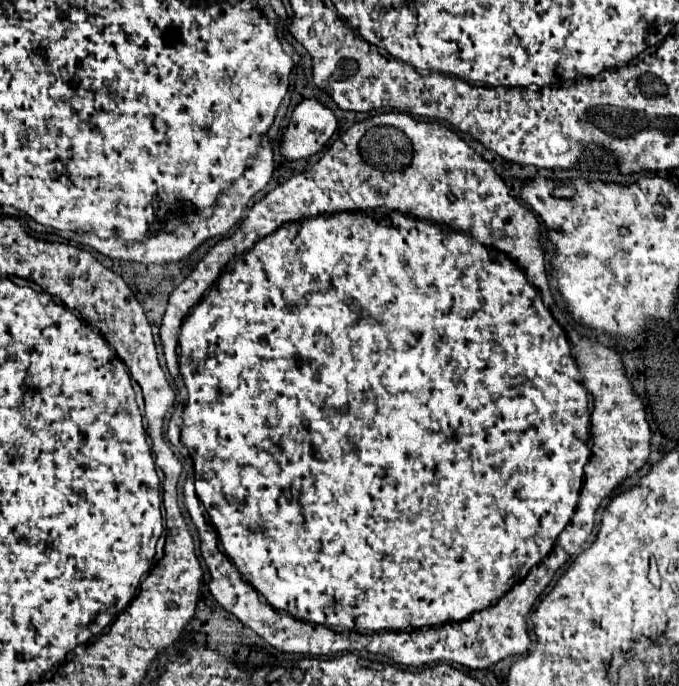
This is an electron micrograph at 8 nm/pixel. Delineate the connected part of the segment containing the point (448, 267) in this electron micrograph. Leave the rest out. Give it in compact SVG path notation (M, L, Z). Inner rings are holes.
M384 112L384 114L376 114L376 116L372 116L372 118L368 118L368 120L364 120L364 122L358 122L358 124L354 124L354 126L352 126L352 128L348 128L348 130L346 130L346 132L344 132L344 134L342 134L342 136L340 136L340 138L338 138L338 140L336 140L336 142L332 142L332 146L330 146L330 148L328 148L328 150L326 150L326 152L324 152L324 156L322 156L322 158L320 158L320 160L318 160L318 162L316 162L316 166L314 166L314 168L312 168L312 170L310 170L310 174L304 174L304 182L306 182L306 178L308 178L308 176L310 176L310 212L318 212L318 214L320 214L320 216L316 216L316 218L302 218L302 220L296 220L296 222L290 222L290 224L286 224L286 226L282 226L282 228L278 228L278 232L272 232L272 234L270 234L270 236L266 236L266 238L262 238L262 240L258 240L258 244L254 244L254 248L252 248L252 250L250 250L250 252L244 252L244 254L242 254L242 256L240 256L240 258L238 258L238 260L236 260L236 262L232 262L232 264L230 264L230 266L228 266L228 268L226 268L226 264L228 264L228 262L230 262L230 260L232 260L232 258L234 258L234 256L238 256L238 252L234 252L234 240L226 240L226 238L224 238L224 240L220 240L220 242L218 242L218 244L216 244L216 246L214 246L214 248L212 248L212 250L210 250L210 252L208 252L208 254L206 254L206 256L204 256L204 258L202 258L202 260L200 260L200 262L198 262L198 266L196 266L196 268L194 268L194 272L192 272L192 274L190 274L190 276L188 276L188 278L186 278L186 280L184 280L184 282L182 282L182 284L180 284L180 286L176 286L176 288L174 288L174 292L172 292L172 294L170 294L170 300L168 300L168 308L166 308L166 314L164 314L164 320L162 320L162 326L160 326L160 340L162 340L162 346L164 346L164 358L166 358L166 366L168 366L168 370L170 370L170 376L172 376L172 378L182 378L182 376L184 376L184 384L186 384L186 388L188 388L188 402L186 402L186 408L184 408L184 414L182 414L182 420L184 420L184 428L182 428L182 442L184 442L184 446L186 446L186 448L188 448L188 450L190 450L190 456L192 456L192 460L194 460L194 472L196 472L196 474L194 474L194 478L196 478L196 480L194 480L194 484L196 484L196 492L194 492L194 488L184 488L184 502L186 502L186 508L188 508L188 512L190 512L190 516L192 516L192 522L194 522L194 524L196 524L196 528L198 528L198 534L200 534L200 550L202 550L202 556L204 556L204 560L206 560L206 566L208 566L208 568L210 568L210 574L212 574L212 582L210 582L210 592L212 592L212 596L214 596L214 598L216 598L216 602L218 602L218 604L220 604L220 606L222 606L222 608L226 608L226 610L228 610L228 612L232 612L232 614L234 614L234 616L236 616L236 618L238 618L238 620L240 620L240 622L242 622L242 624L244 624L244 626L248 626L248 628L250 628L250 630L254 630L254 632L256 632L256 634L258 634L258 636L262 636L262 638L264 638L264 640L266 640L266 642L268 642L268 644L272 644L272 646L274 646L274 648L276 648L276 650L282 650L282 652L288 652L288 654L312 654L312 656L336 656L336 654L342 654L342 652L352 652L352 650L368 650L368 652L374 652L374 654L386 654L386 656L390 656L390 658L392 658L392 660L394 660L394 662L398 662L398 664L404 664L404 666L422 666L422 664L432 664L432 662L456 662L456 664L464 664L464 666L468 666L468 668L474 668L474 670L478 670L478 668L488 668L488 666L492 666L492 664L496 664L496 662L500 662L500 660L502 660L502 658L508 658L508 656L526 656L526 652L528 652L528 650L530 650L530 644L532 644L532 640L530 640L530 630L528 630L528 618L530 618L530 612L532 612L532 608L534 608L534 604L536 604L536 600L538 600L538 598L540 598L540 594L542 594L542 592L544 592L544 588L546 588L546 586L548 586L548 584L550 584L550 582L552 582L552 578L554 578L554 574L556 574L556 572L558 572L558 570L560 570L560 568L562 568L562 566L564 566L564 564L566 564L566 562L568 562L568 560L572 560L572 558L574 558L574 556L576 556L576 554L579 554L579 553L580 553L580 552L582 552L582 550L584 550L584 548L586 548L586 547L588 547L588 546L589 546L589 545L590 545L590 544L591 544L591 543L592 543L592 542L593 542L593 541L594 541L594 540L595 540L595 538L596 538L596 536L597 536L597 534L598 534L598 533L596 533L596 532L594 532L594 528L595 528L595 526L596 526L596 525L597 525L597 524L598 524L598 523L599 523L599 524L601 524L601 525L600 525L600 527L601 527L601 526L602 526L602 516L601 516L601 514L600 514L600 513L599 513L599 510L598 510L598 509L599 509L599 508L600 508L600 507L601 507L601 506L607 506L607 505L608 505L608 504L610 504L610 502L612 502L612 500L614 500L614 497L616 497L616 496L617 496L617 495L618 495L618 493L619 493L619 492L620 492L620 490L621 490L621 489L620 489L620 487L621 487L621 486L622 486L622 484L624 484L624 482L626 482L626 478L632 478L632 476L634 476L634 474L636 474L636 472L638 472L638 470L640 470L640 468L642 468L642 466L644 466L644 464L646 464L646 462L648 462L648 456L650 456L650 426L648 426L648 422L646 422L646 412L644 412L644 404L642 404L642 402L640 402L640 398L638 398L638 396L636 396L636 392L634 392L634 390L632 390L632 386L630 386L630 382L628 382L628 378L626 378L626 376L624 376L624 366L622 366L622 360L620 360L620 356L618 356L618 354L616 354L616 352L614 352L614 350L612 350L612 348L606 348L606 346L602 346L602 344L596 344L596 342L590 342L590 340L588 340L588 338L582 338L582 336L578 336L578 334L572 334L572 338L570 338L570 340L572 340L572 352L574 352L574 358L576 358L576 364L578 364L578 368L576 368L576 364L574 364L574 358L572 358L572 354L570 354L570 342L568 342L568 338L566 338L566 334L564 334L564 330L562 330L562 326L560 326L560 324L558 324L558 322L556 322L556 320L554 320L554 322L552 322L552 314L550 314L550 310L548 310L548 308L546 308L546 306L544 306L544 302L542 302L542 298L540 298L540 294L538 294L538 292L536 292L536 290L534 290L534 286L544 286L544 282L548 282L548 278L546 278L546 272L544 272L544 250L542 250L542 246L540 246L540 242L538 242L538 234L540 234L540 230L538 230L538 220L536 220L536 216L534 216L534 212L532 212L532 210L528 210L528 208L524 208L524 206L522 206L522 204L518 204L518 202L516 202L516 200L514 200L514 198L512 198L512 196L510 196L510 194L508 194L508 188L506 188L506 184L504 184L504 182L502 182L502 178L500 178L500 176L498 176L498 174L496 174L496 172L494 172L494 168L492 168L492 166L490 166L490 164L488 164L488 162L486 162L486 160L484 160L484 158L482 158L482 156L478 156L478 154L476 154L476 152L474 152L474 150L472 150L472 148L470 148L470 146L468 146L468 144L466 144L466 142L464 142L464 140L460 140L460 136L458 136L458 133L456 133L456 132L455 132L455 131L454 131L454 130L453 130L453 129L451 129L451 128L449 128L449 127L448 127L448 126L446 126L446 125L444 125L444 124L442 124L442 122L439 122L439 121L424 121L424 120L419 120L419 121L423 121L423 122L418 122L418 120L414 120L414 118L412 118L412 116L410 116L410 114L400 114L400 112ZM342 210L374 210L374 212L342 212ZM586 390L588 390L588 392L590 392L590 394L592 394L592 398L594 398L594 412L592 412L592 416L590 416L590 410L588 410L588 396L586 396ZM590 432L592 432L592 458L590 458L590 462L588 462L588 456L590 456L590 448L588 448L588 442L590 442ZM254 588L256 588L256 590L258 590L258 592L260 592L260 594L262 594L262 596L264 596L264 598L266 598L266 602L268 602L268 604L264 604L264 602L262 602L262 600L260 600L260 596L258 596L258 592L254 592ZM332 628L342 628L342 630L356 630L356 632L334 632L334 630L332 630ZM408 628L418 628L418 630L412 630L412 632L378 632L378 630L408 630Z

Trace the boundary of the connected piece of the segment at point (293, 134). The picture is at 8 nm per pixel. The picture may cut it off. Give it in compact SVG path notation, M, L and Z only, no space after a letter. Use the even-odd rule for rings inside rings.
M316 98L302 100L284 132L282 154L288 160L308 158L320 152L338 128L334 112Z

